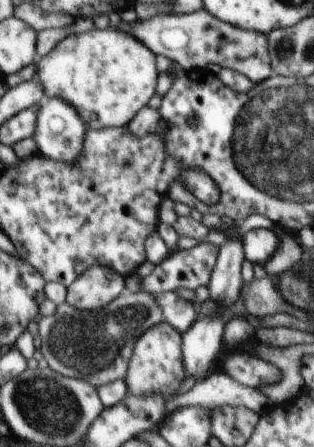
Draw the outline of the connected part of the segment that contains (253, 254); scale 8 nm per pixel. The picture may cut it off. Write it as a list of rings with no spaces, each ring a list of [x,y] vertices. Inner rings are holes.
[[[256,228],[243,235],[245,259],[264,264],[277,251],[278,236],[268,228]]]

